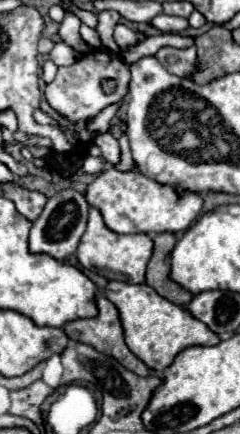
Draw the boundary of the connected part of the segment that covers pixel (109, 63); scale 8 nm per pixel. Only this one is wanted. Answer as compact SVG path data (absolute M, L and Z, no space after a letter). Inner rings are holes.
M94 49L94 51L88 51L82 57L78 57L70 67L60 67L58 73L56 73L56 79L50 85L46 85L44 97L46 97L48 105L56 113L66 117L68 121L72 121L72 123L80 123L80 121L88 123L102 109L106 109L108 105L120 103L128 93L128 83L130 83L130 69L124 63L124 59L120 55L112 55L112 53L102 51L102 49ZM104 77L110 77L110 79L118 81L116 91L110 93L110 95L106 95L100 89L100 79L104 79Z

